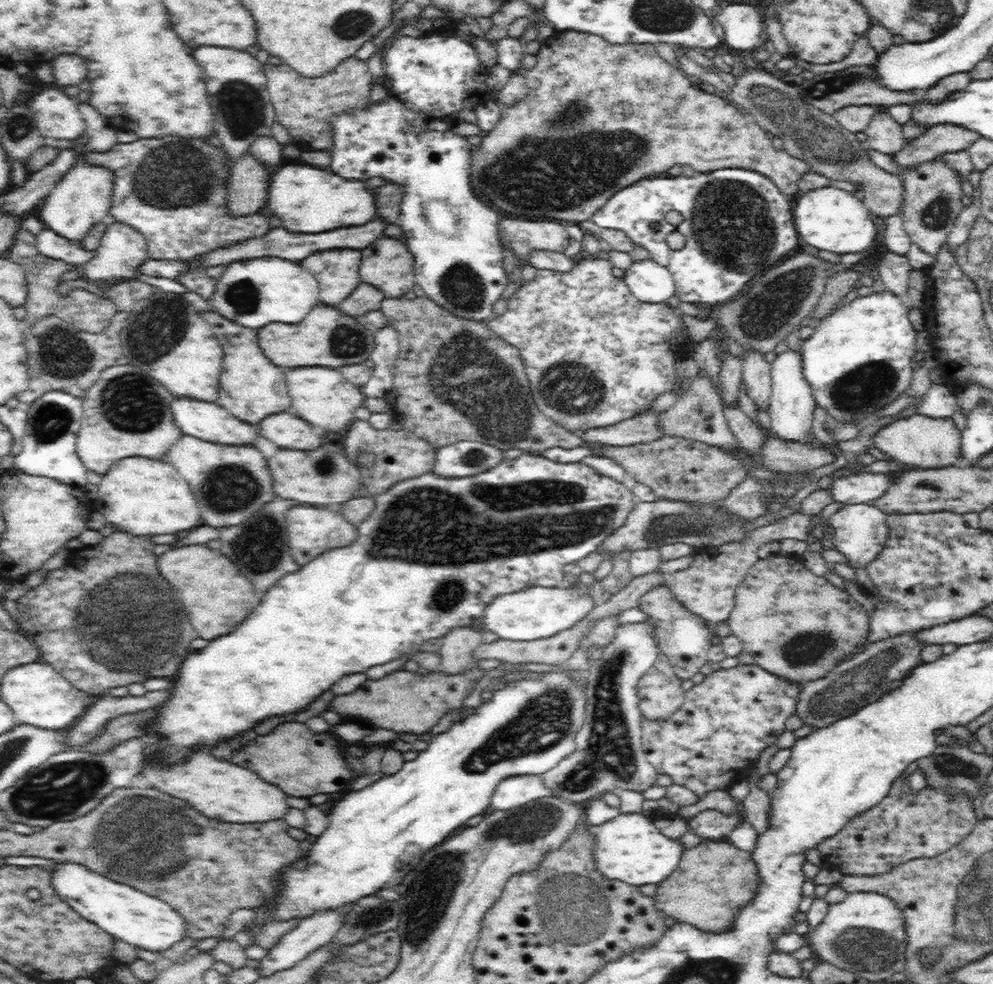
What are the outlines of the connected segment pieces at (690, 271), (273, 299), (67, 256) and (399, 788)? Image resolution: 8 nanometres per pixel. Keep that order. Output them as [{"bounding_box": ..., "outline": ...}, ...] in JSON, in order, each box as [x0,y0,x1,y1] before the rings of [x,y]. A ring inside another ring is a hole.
[{"bounding_box":[592,168,799,307],"outline":[[[720,168],[720,170],[712,170],[712,172],[698,172],[696,176],[684,176],[684,174],[682,174],[682,176],[676,176],[676,178],[648,178],[648,180],[640,180],[632,184],[632,186],[620,190],[616,195],[612,196],[610,200],[607,200],[606,204],[592,216],[592,221],[602,228],[625,232],[626,236],[628,236],[638,248],[644,248],[644,250],[649,251],[652,262],[668,269],[673,275],[676,298],[684,302],[702,302],[709,307],[717,306],[718,304],[727,302],[733,297],[736,297],[747,286],[750,280],[760,275],[766,269],[775,266],[780,256],[783,257],[784,254],[792,251],[792,248],[796,246],[796,240],[799,240],[799,234],[793,223],[793,205],[794,202],[790,200],[790,196],[783,194],[772,180],[759,174],[759,172],[745,168]],[[672,212],[678,212],[678,214],[682,216],[682,222],[680,222],[680,224],[670,224],[670,222],[666,221],[668,220],[668,214],[672,214]],[[672,232],[678,232],[678,234],[682,234],[682,236],[688,240],[681,250],[672,250],[672,248],[668,246],[668,236],[670,236]]]},{"bounding_box":[207,256,318,328],"outline":[[[266,256],[226,265],[226,270],[215,279],[207,305],[228,322],[244,328],[262,328],[270,322],[300,324],[310,310],[318,306],[318,294],[318,280],[306,268],[282,258]]]},{"bounding_box":[35,229,94,266],"outline":[[[42,229],[35,235],[36,251],[48,260],[58,259],[72,265],[82,266],[94,253],[74,247],[72,243],[61,239],[55,232]]]},{"bounding_box":[275,661,588,920],"outline":[[[568,661],[559,665],[558,668],[552,668],[552,670],[546,670],[546,672],[538,672],[538,674],[530,674],[528,678],[524,678],[524,676],[514,678],[514,680],[504,683],[503,686],[494,688],[492,690],[492,698],[488,698],[488,700],[482,699],[482,702],[480,702],[478,706],[474,706],[472,710],[468,710],[468,714],[466,714],[464,718],[458,720],[458,722],[452,722],[446,732],[430,738],[430,740],[427,741],[428,744],[426,744],[426,748],[420,751],[414,760],[405,761],[396,774],[382,777],[380,780],[368,784],[368,786],[361,790],[344,795],[342,802],[332,804],[334,814],[329,816],[329,824],[326,830],[313,845],[306,846],[304,857],[302,861],[295,864],[295,870],[287,872],[287,888],[284,888],[283,896],[280,896],[276,901],[275,918],[278,920],[288,920],[289,918],[294,918],[294,916],[310,916],[310,914],[316,912],[316,910],[335,907],[345,902],[358,901],[359,898],[372,895],[382,888],[398,886],[400,878],[404,878],[404,876],[420,862],[420,858],[424,856],[426,851],[442,844],[450,834],[454,834],[458,828],[462,828],[469,818],[480,816],[480,814],[484,814],[484,812],[490,808],[492,795],[496,787],[498,787],[503,780],[510,779],[514,776],[534,776],[545,773],[554,767],[563,756],[573,751],[574,736],[585,724],[584,720],[587,712],[588,698],[587,690],[588,671],[574,668]]]}]

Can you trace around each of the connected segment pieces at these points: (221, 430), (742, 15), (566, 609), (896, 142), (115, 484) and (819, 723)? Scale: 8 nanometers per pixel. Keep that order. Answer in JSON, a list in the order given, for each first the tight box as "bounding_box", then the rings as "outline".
[{"bounding_box":[170,396,254,444],"outline":[[[176,396],[170,408],[183,435],[224,444],[248,444],[254,438],[252,426],[240,424],[240,420],[215,402]]]},{"bounding_box":[716,4,767,50],"outline":[[[728,4],[718,8],[716,13],[716,22],[720,28],[722,41],[726,42],[734,50],[750,50],[759,48],[767,44],[764,15],[754,9],[754,5],[748,4]]]},{"bounding_box":[478,587,596,642],"outline":[[[535,587],[524,591],[496,596],[492,603],[485,608],[478,628],[490,632],[496,638],[509,641],[530,642],[547,639],[558,632],[571,628],[588,614],[596,604],[587,593],[590,589],[568,588],[554,589]]]},{"bounding_box":[864,115,908,156],"outline":[[[889,115],[878,116],[864,132],[866,149],[895,156],[908,142],[903,126],[897,124]]]},{"bounding_box":[98,456,198,538],"outline":[[[130,456],[114,464],[107,474],[98,485],[98,496],[102,499],[98,510],[107,523],[116,524],[120,531],[149,538],[156,534],[178,534],[198,526],[197,498],[186,480],[174,472],[172,464]]]},{"bounding_box":[798,636,920,729],"outline":[[[911,636],[891,638],[883,643],[872,644],[865,654],[856,656],[845,664],[836,665],[825,677],[808,681],[798,707],[798,716],[815,729],[825,728],[881,698],[890,682],[901,680],[920,664],[920,650]]]}]

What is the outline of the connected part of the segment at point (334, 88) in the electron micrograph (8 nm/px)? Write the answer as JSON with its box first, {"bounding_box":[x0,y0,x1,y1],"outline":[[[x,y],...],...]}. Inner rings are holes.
{"bounding_box":[264,56,373,150],"outline":[[[352,56],[348,60],[342,60],[332,70],[314,78],[302,76],[288,66],[270,66],[270,64],[264,64],[264,76],[277,122],[290,134],[290,144],[295,147],[309,146],[313,150],[316,142],[318,142],[319,135],[322,132],[328,132],[328,118],[333,113],[362,108],[362,105],[369,100],[369,91],[373,82],[366,61],[356,58],[356,56]]]}

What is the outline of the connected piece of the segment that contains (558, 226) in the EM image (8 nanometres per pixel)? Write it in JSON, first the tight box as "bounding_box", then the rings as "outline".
{"bounding_box":[499,218,571,270],"outline":[[[502,218],[499,220],[499,239],[501,248],[504,248],[506,256],[510,254],[514,260],[516,270],[532,268],[532,257],[540,252],[564,253],[571,240],[566,229],[566,224],[556,220],[514,220],[514,218]]]}

